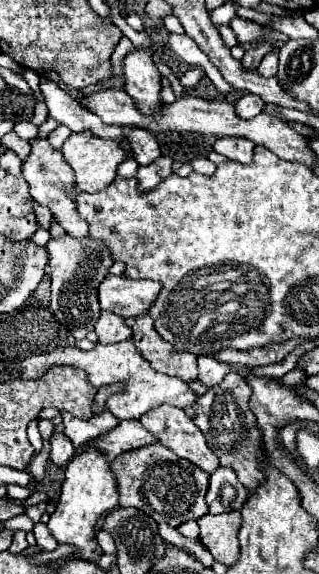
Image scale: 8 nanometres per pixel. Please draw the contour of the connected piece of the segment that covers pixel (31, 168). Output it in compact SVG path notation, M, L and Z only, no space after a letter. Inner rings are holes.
M46 138L30 140L30 146L32 146L32 150L30 150L28 158L22 162L22 176L30 184L30 196L36 198L42 206L48 206L52 210L52 214L58 218L60 226L68 234L72 234L74 238L88 236L88 224L76 212L76 200L66 194L66 190L74 182L74 172L70 170L68 162L64 162L62 154L58 150L54 150Z

